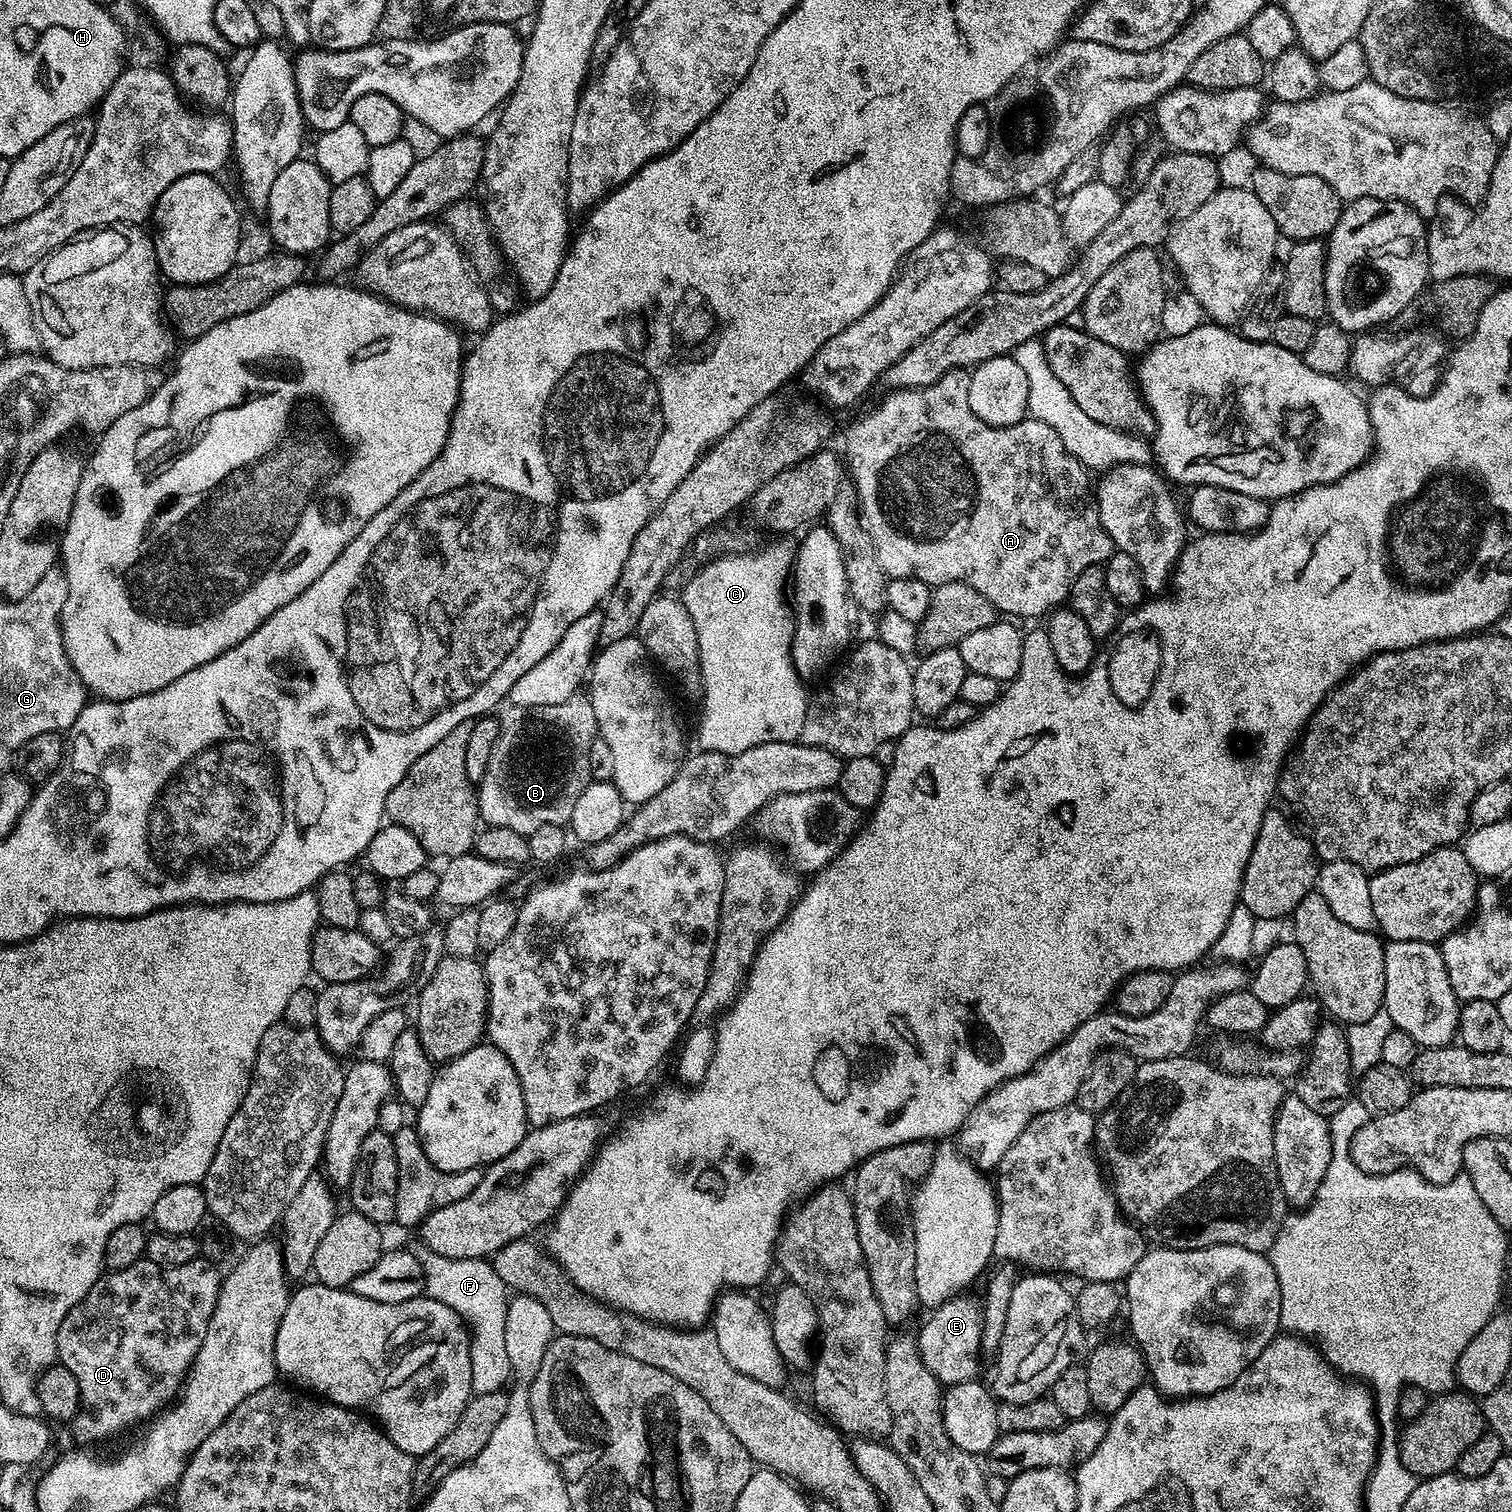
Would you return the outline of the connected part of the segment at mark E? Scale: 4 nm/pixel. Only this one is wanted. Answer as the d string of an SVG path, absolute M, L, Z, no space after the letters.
M969 1294L952 1296L946 1302L927 1313L928 1321L921 1326L916 1336L918 1350L922 1354L922 1362L926 1362L926 1370L934 1374L941 1385L964 1384L968 1380L979 1377L982 1355L983 1314L981 1301Z

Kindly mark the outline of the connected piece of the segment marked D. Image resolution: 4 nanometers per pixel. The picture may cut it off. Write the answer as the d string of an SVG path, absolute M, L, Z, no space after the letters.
M145 1258L134 1266L126 1266L126 1270L105 1271L98 1283L86 1294L86 1298L82 1298L82 1302L75 1304L70 1310L70 1314L66 1314L66 1318L62 1318L62 1326L58 1326L58 1338L56 1339L56 1358L59 1363L66 1366L66 1370L70 1370L70 1374L74 1374L74 1382L78 1382L80 1408L76 1412L76 1417L70 1422L70 1428L72 1428L73 1434L84 1443L81 1445L92 1446L88 1444L96 1444L99 1440L108 1440L111 1436L116 1436L119 1432L134 1427L135 1424L141 1423L140 1425L143 1425L153 1416L163 1412L177 1399L187 1374L192 1369L194 1358L202 1346L202 1338L206 1338L206 1330L210 1326L214 1306L220 1297L222 1272L219 1272L212 1264L215 1263L198 1258L194 1262L186 1262L186 1266L160 1268Z

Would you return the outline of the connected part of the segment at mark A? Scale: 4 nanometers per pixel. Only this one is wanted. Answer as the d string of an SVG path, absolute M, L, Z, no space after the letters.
M963 368L950 369L942 374L940 378L932 385L926 385L924 388L898 388L887 393L889 395L881 404L873 406L869 412L864 412L852 425L848 428L848 460L846 456L846 468L852 471L850 483L856 488L856 498L860 510L860 521L864 524L864 529L868 532L868 539L874 542L874 554L878 554L878 562L882 566L885 576L889 578L918 578L922 582L930 585L945 584L946 582L963 582L966 586L974 586L974 590L978 590L978 594L982 594L996 607L997 613L1004 614L1009 612L1012 616L1041 616L1047 617L1053 610L1061 607L1071 597L1072 587L1074 586L1074 578L1078 578L1078 574L1082 574L1082 570L1086 570L1095 564L1103 566L1109 558L1112 557L1114 545L1110 534L1106 534L1106 530L1100 521L1098 506L1096 505L1096 497L1094 495L1094 484L1088 476L1089 469L1080 463L1078 458L1074 458L1074 454L1070 454L1070 450L1066 450L1066 446L1062 442L1062 438L1058 438L1058 434L1054 434L1054 430L1050 426L1046 426L1046 422L1041 420L1033 420L1025 418L1011 424L1005 428L995 428L986 422L982 422L982 418L978 418L978 414L974 414L974 410L970 410L970 375Z

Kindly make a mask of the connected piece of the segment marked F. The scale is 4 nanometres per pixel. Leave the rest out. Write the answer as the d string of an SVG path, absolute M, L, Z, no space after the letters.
M425 1251L420 1256L424 1268L424 1292L438 1302L450 1306L470 1329L470 1378L475 1394L501 1391L512 1379L510 1358L506 1355L506 1310L510 1290L494 1274L487 1259L446 1258Z

